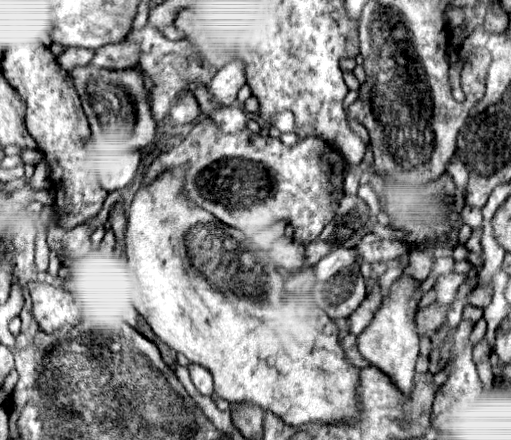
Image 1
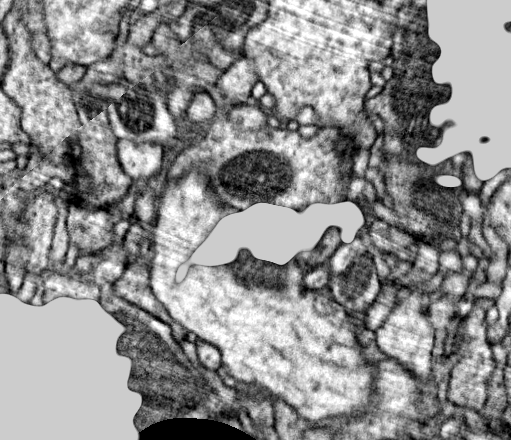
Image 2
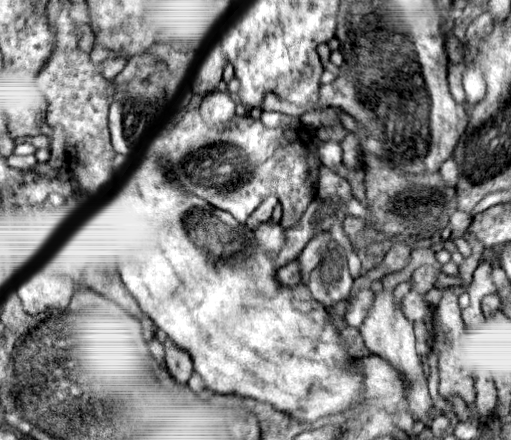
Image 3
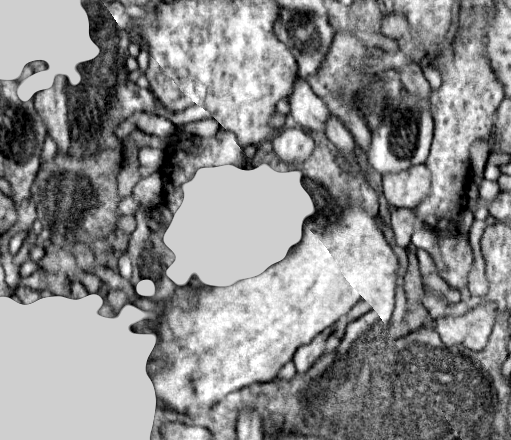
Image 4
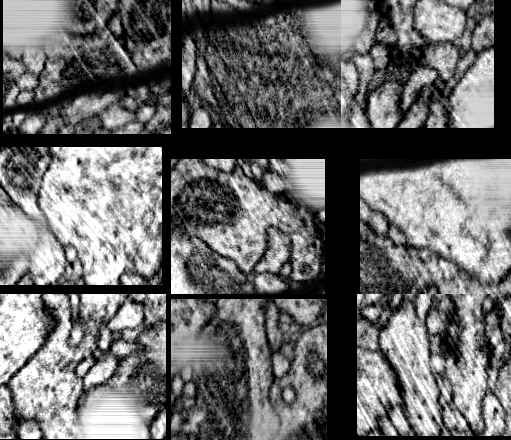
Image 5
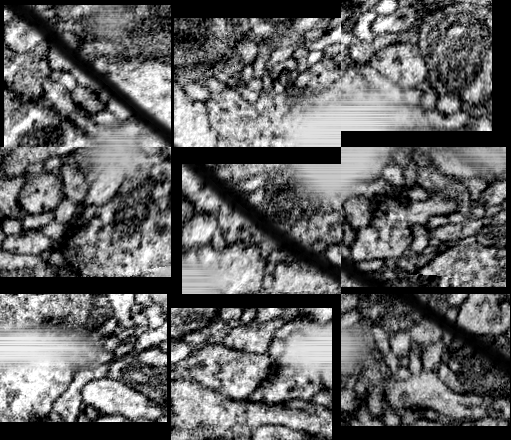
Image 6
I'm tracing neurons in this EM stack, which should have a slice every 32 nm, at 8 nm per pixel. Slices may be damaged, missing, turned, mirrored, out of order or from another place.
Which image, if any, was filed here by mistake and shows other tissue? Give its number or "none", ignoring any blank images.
6

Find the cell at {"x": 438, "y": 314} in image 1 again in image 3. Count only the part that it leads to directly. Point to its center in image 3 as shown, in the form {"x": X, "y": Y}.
{"x": 415, "y": 308}

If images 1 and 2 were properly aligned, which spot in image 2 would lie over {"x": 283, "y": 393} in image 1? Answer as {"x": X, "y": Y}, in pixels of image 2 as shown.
{"x": 298, "y": 386}

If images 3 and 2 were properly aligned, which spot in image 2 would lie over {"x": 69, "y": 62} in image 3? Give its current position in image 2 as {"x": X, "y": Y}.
{"x": 31, "y": 69}

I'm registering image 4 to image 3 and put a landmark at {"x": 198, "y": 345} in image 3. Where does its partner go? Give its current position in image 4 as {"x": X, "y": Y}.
{"x": 289, "y": 340}

